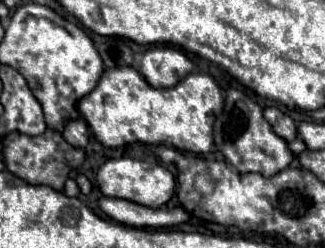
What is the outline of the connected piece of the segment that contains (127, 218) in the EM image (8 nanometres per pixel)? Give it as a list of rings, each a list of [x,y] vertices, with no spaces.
[[[107,196],[99,198],[99,208],[111,220],[125,226],[135,226],[135,228],[167,228],[167,226],[187,222],[191,218],[189,212],[185,212],[183,208],[153,210],[137,202],[129,202],[123,198],[107,198]]]

